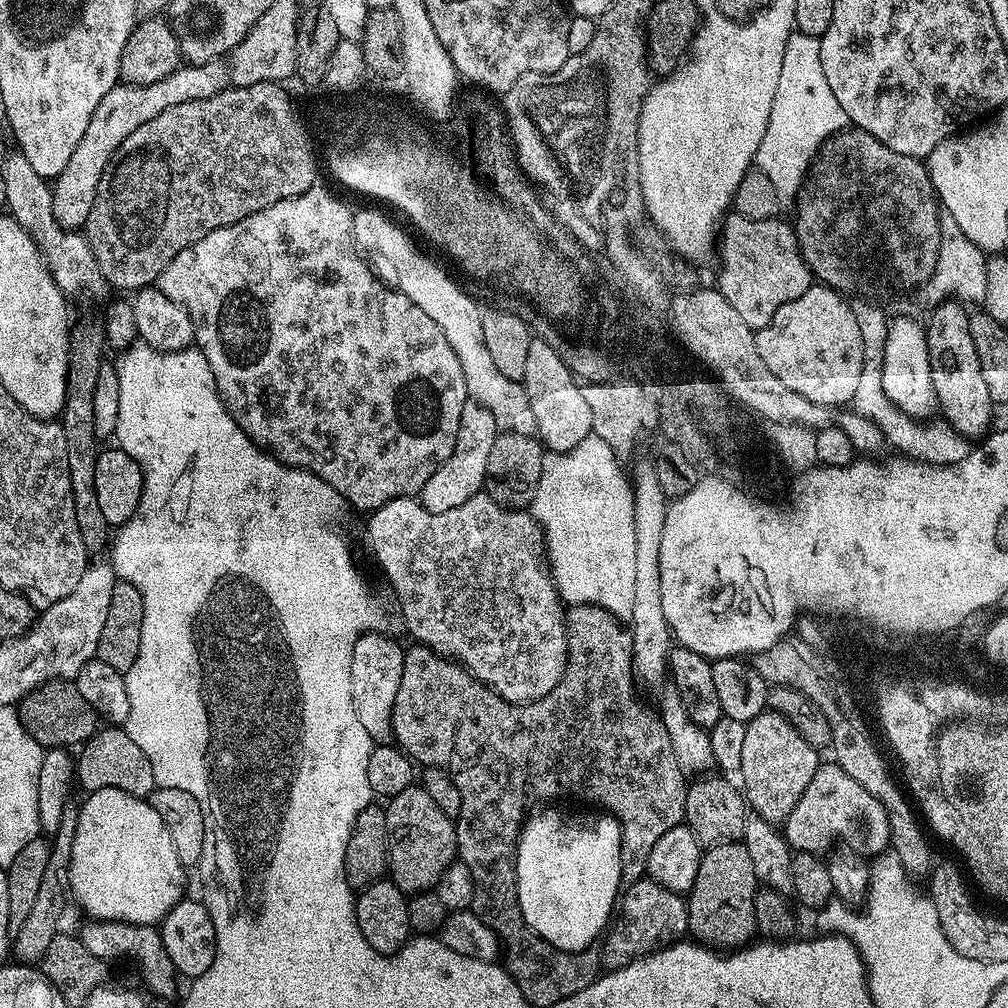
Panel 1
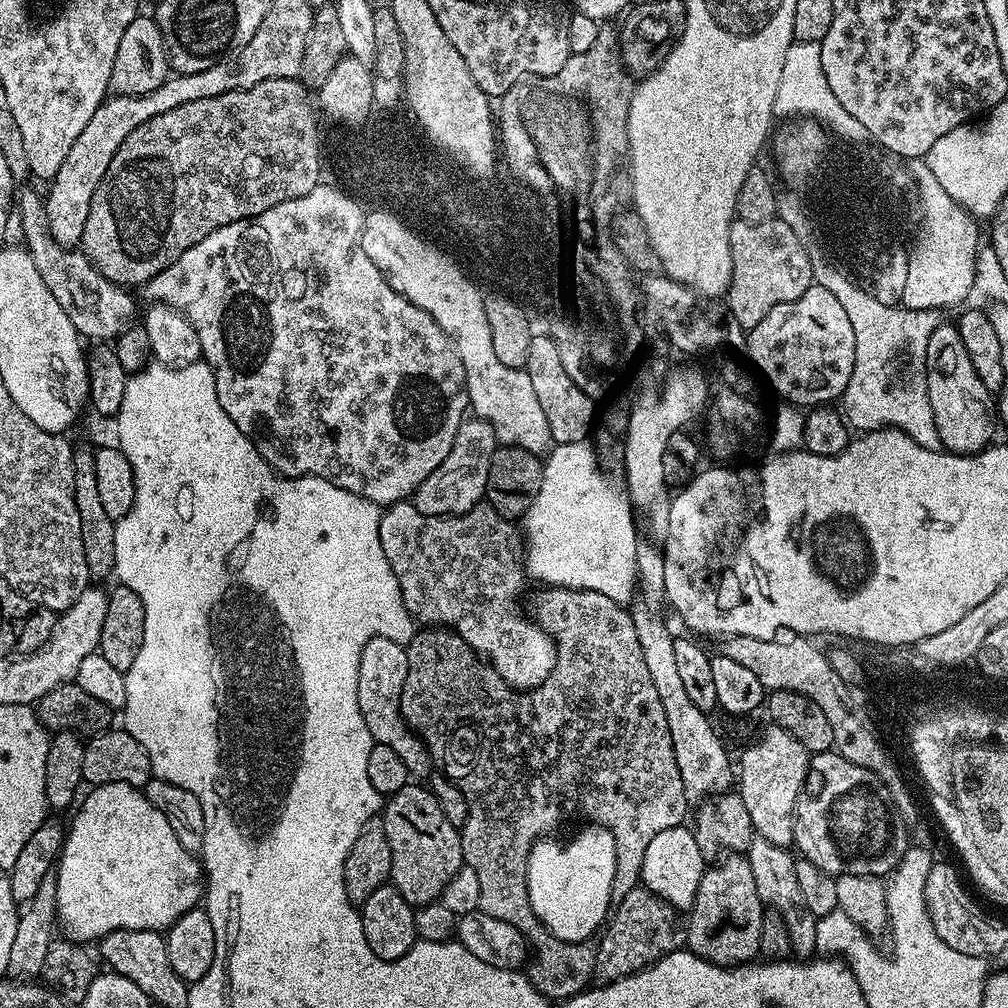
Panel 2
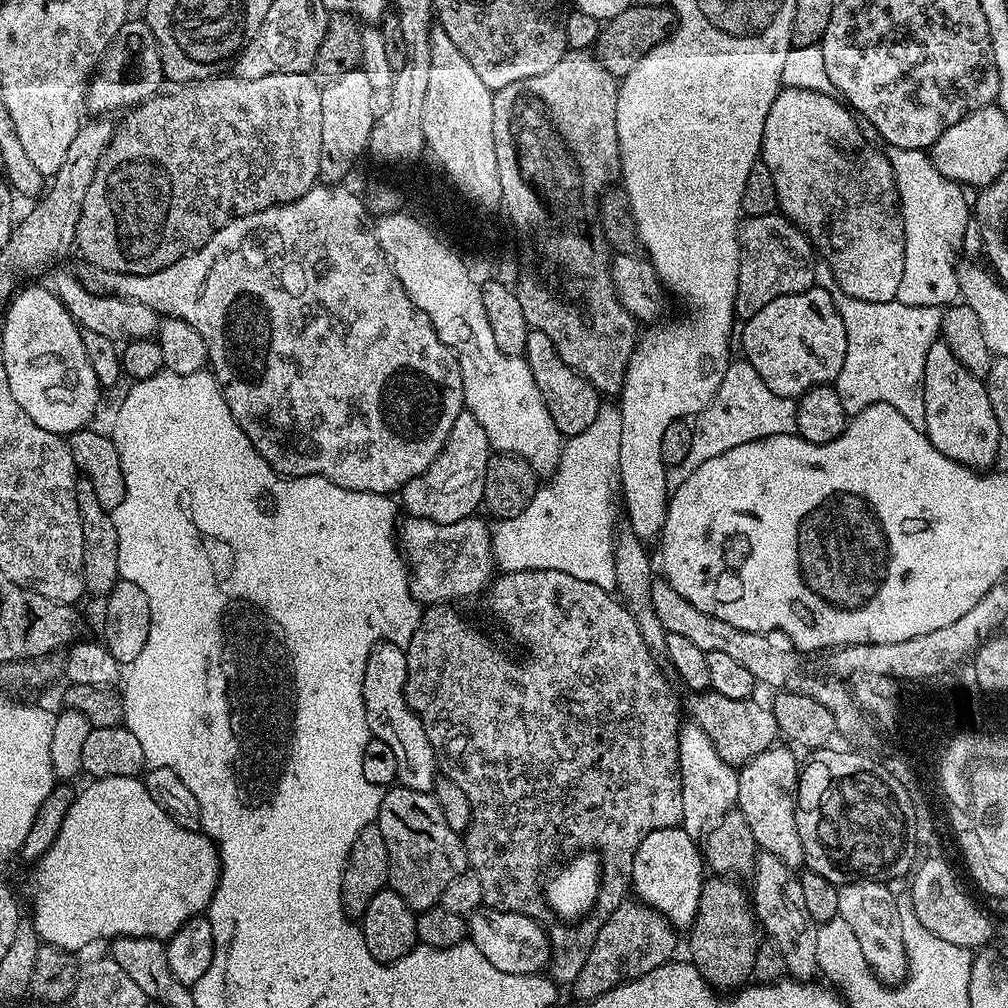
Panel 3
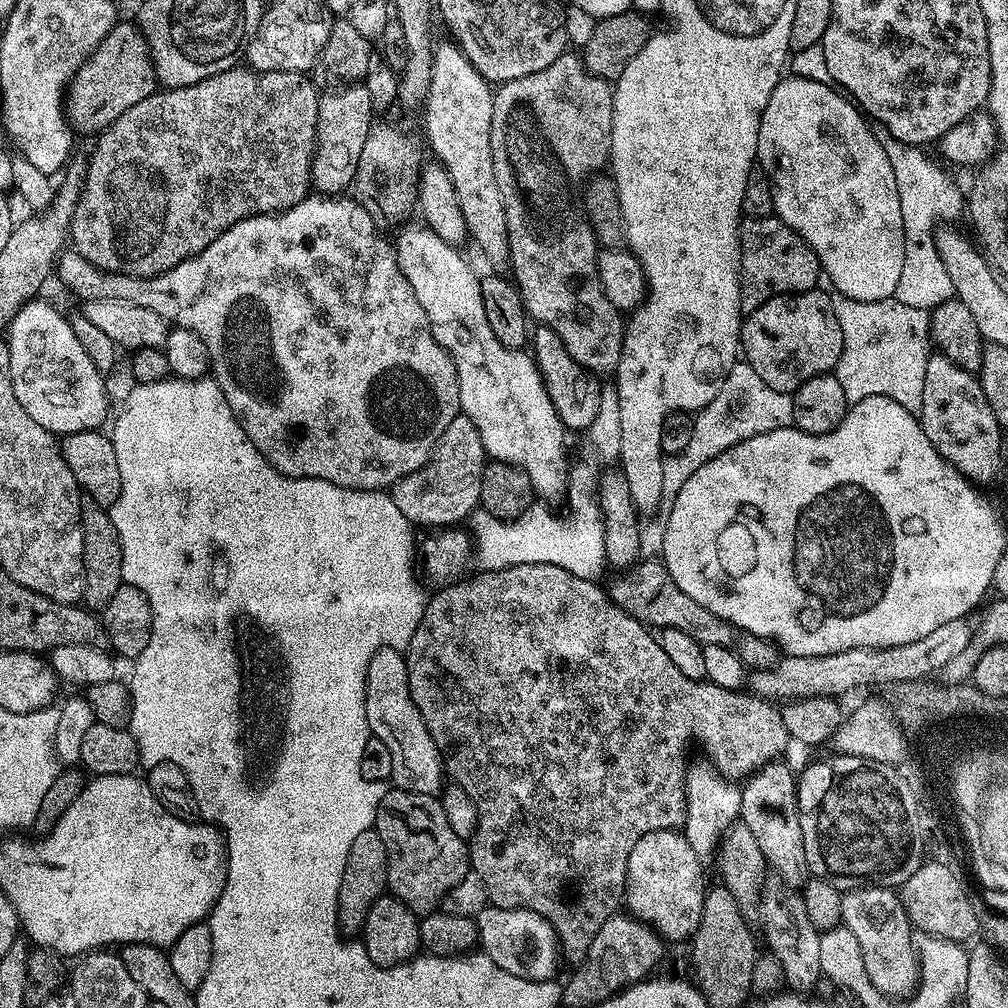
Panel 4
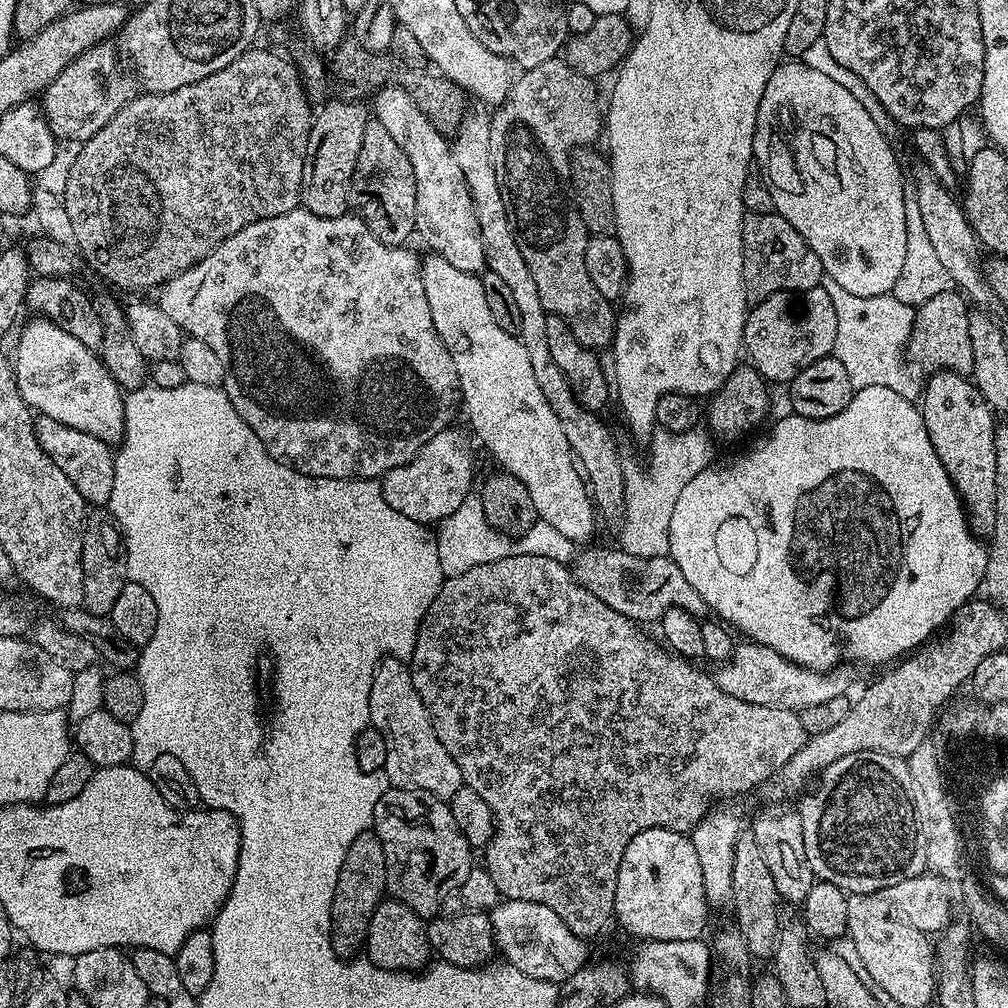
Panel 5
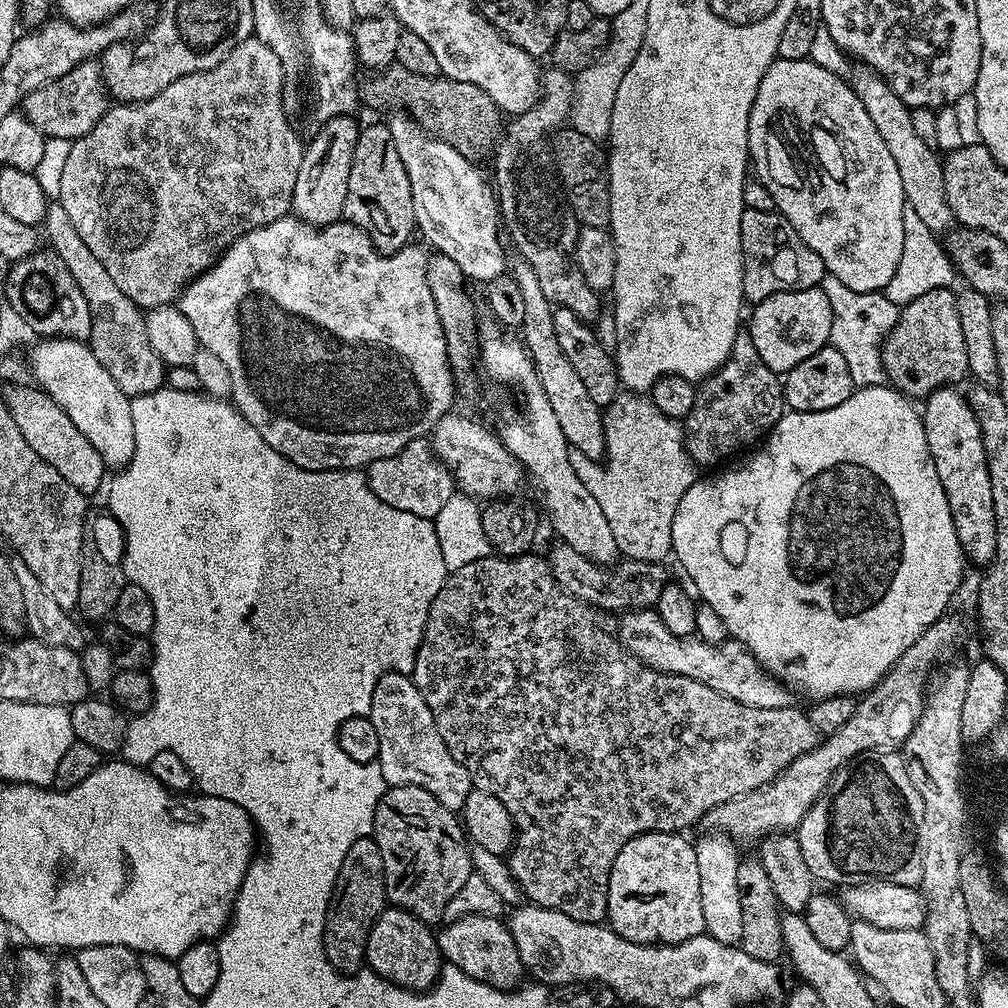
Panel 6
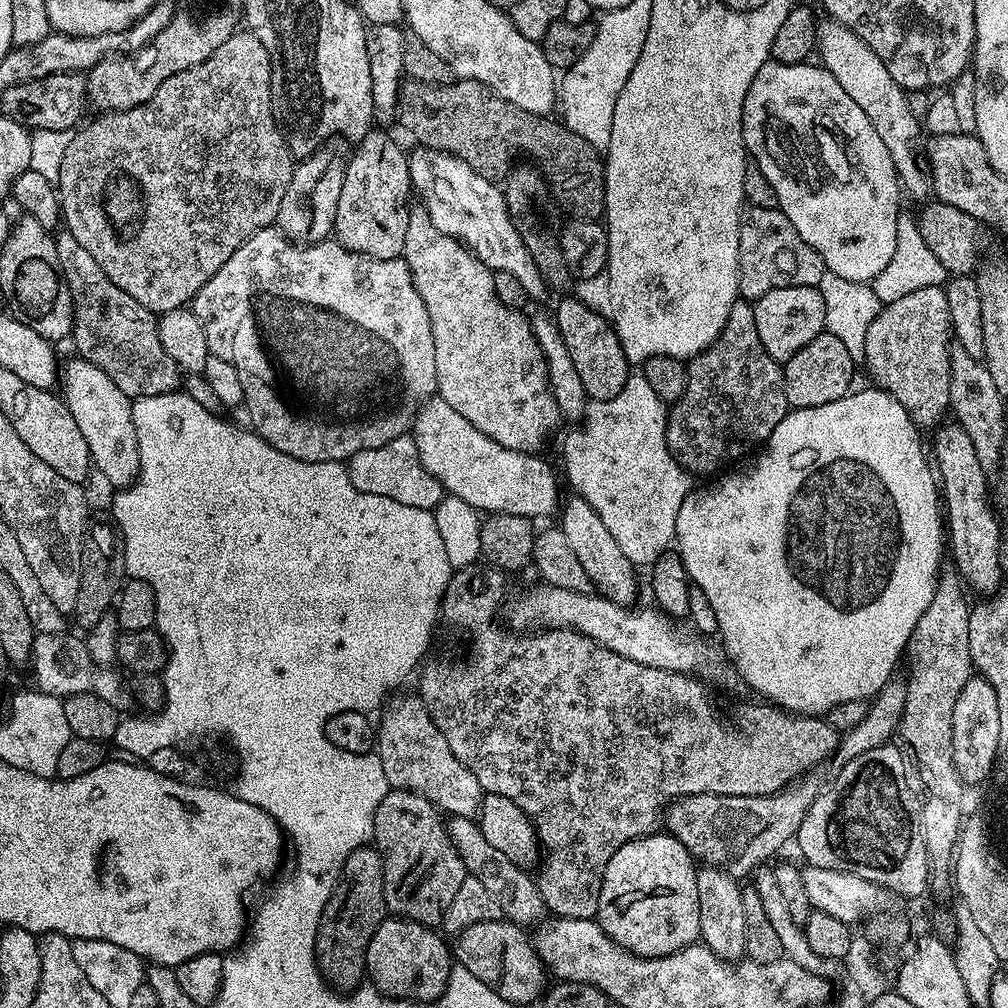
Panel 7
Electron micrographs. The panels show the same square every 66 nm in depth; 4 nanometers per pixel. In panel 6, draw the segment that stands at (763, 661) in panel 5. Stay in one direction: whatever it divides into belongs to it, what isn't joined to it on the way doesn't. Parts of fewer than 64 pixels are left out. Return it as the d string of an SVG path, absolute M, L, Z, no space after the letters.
M629 610L619 617L614 627L614 635L620 645L631 656L637 656L646 666L659 672L694 678L726 698L734 698L742 706L758 706L762 710L793 707L793 689L780 683L754 658L754 654L744 644L727 639L723 644L711 644L699 638L670 634L658 618L655 610Z

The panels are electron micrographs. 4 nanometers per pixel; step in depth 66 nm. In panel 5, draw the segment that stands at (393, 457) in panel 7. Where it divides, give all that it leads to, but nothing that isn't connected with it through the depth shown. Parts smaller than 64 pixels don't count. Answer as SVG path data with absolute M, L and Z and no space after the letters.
M456 426L443 428L410 462L390 470L379 481L380 492L398 514L414 518L414 522L425 526L445 520L473 491L472 488L472 444L467 431L459 432Z

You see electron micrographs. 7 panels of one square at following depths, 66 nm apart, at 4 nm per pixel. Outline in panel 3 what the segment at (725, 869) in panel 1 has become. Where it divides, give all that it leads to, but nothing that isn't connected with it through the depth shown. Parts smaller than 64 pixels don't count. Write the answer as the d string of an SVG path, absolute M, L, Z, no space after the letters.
M708 878L698 898L698 914L688 936L690 962L702 974L706 983L716 990L739 990L752 980L754 958L761 941L756 940L758 921L745 885L732 878Z

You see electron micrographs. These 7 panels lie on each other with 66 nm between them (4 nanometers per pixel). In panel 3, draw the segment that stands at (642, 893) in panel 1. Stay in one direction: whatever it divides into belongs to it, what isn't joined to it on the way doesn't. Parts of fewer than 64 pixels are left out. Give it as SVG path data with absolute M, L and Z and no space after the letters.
M635 898L623 900L615 910L603 917L596 941L582 966L582 974L570 985L581 1002L587 1002L614 990L629 980L650 974L658 966L669 963L676 952L677 929L653 908L648 908Z

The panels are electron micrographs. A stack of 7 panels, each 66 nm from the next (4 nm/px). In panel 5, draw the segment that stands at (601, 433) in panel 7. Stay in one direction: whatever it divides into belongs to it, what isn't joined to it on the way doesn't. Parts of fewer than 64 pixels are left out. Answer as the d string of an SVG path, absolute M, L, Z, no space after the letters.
M701 430L691 432L665 432L657 431L651 437L652 445L648 448L648 469L645 472L625 471L625 500L620 525L619 547L625 552L634 554L638 558L658 558L668 555L668 539L670 538L670 518L674 514L674 506L682 495L682 490L694 474L698 474L703 468L713 463L711 435L706 436Z

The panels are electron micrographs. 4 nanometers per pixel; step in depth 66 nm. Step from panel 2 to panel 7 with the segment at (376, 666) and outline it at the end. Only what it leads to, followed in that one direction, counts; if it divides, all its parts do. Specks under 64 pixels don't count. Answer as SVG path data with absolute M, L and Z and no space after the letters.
M412 694L405 700L396 700L390 704L383 709L385 712L380 724L378 720L378 755L382 770L386 770L389 785L393 789L406 788L427 797L431 797L432 788L436 788L435 803L445 813L475 817L482 803L478 778L474 778L474 774L470 774L470 770L466 770L466 766L454 758L454 750L450 750L446 738L442 738L442 730L434 726L419 695Z

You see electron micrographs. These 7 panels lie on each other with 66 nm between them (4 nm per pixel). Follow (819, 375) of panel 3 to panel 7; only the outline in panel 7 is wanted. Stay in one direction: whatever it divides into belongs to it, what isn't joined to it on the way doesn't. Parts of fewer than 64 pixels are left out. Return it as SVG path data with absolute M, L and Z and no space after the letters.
M786 286L770 290L770 294L762 294L762 298L754 304L754 322L758 326L758 338L762 338L762 346L766 346L766 354L781 362L789 360L791 356L798 354L798 350L802 350L802 346L806 346L806 342L818 338L818 334L825 331L826 309L819 287Z

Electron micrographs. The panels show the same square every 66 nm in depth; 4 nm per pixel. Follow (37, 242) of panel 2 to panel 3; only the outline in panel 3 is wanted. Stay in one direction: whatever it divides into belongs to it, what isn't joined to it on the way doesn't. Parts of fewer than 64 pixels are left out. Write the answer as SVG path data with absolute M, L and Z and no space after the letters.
M71 271L54 273L50 287L62 302L64 309L76 319L84 332L102 334L117 342L152 338L157 335L158 314L150 310L150 306L142 306L142 302L130 302L117 296L102 296L92 292L84 288Z

